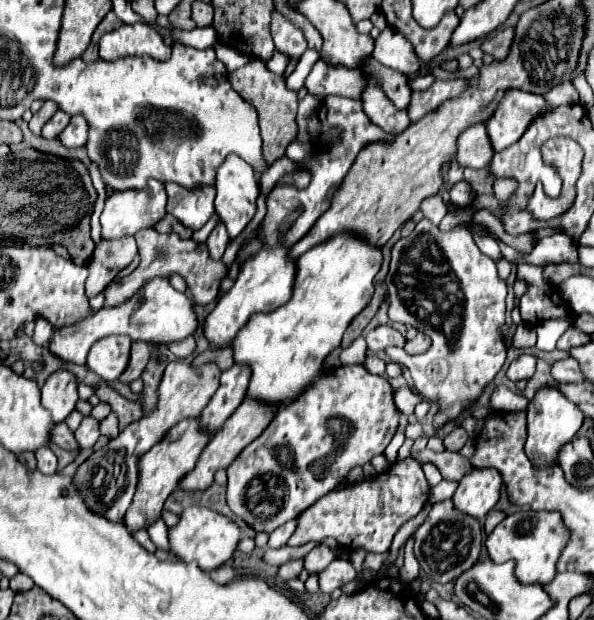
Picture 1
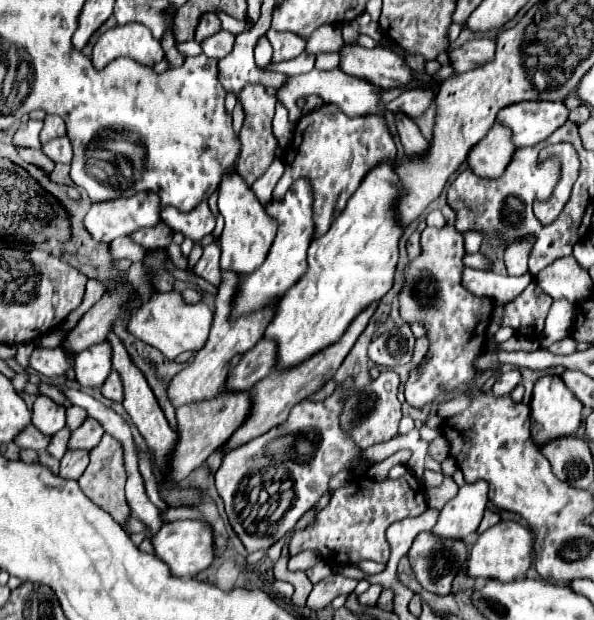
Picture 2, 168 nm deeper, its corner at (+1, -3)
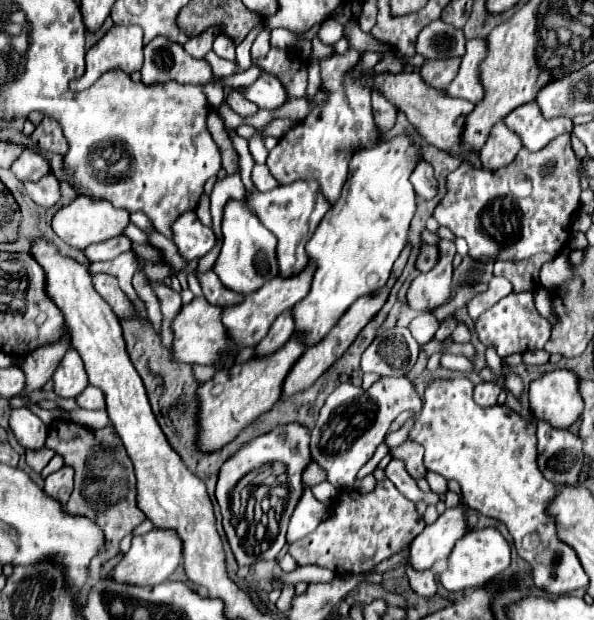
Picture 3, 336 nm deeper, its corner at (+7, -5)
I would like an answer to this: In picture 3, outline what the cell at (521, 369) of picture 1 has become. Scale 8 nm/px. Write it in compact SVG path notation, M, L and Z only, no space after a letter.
M485 381L485 383L479 383L475 385L475 391L473 391L473 399L477 405L481 407L491 407L497 403L497 397L501 393L501 385L495 383L495 381Z

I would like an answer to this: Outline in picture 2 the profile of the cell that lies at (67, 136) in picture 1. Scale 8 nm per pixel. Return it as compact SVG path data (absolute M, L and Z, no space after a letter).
M67 137L53 139L45 145L41 145L41 151L53 161L53 163L69 163L71 161L71 143Z

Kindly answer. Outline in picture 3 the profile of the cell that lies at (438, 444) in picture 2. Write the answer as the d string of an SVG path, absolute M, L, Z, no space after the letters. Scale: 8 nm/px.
M405 441L403 445L391 449L391 455L395 459L401 459L405 461L405 467L407 471L411 473L411 477L423 477L427 473L425 465L423 465L423 453L425 449L419 445L419 443L413 443L413 441Z

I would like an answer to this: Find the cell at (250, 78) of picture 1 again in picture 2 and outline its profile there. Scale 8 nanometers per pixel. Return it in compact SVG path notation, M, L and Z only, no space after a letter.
M247 85L247 89L243 89L239 99L245 111L245 123L239 133L241 155L237 159L237 173L245 179L247 185L253 185L253 181L261 177L265 169L271 165L271 161L275 159L277 139L271 133L271 119L275 115L275 97L267 95L267 89L263 85Z

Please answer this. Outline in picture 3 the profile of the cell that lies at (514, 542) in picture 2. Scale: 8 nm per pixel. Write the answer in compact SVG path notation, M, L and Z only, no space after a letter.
M495 527L473 529L467 531L465 537L453 547L447 569L439 575L439 581L447 591L477 589L499 577L509 565L511 565L511 545L507 543L507 539Z

